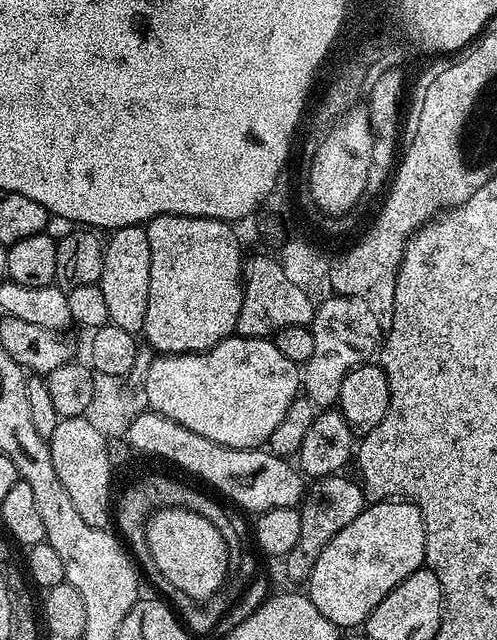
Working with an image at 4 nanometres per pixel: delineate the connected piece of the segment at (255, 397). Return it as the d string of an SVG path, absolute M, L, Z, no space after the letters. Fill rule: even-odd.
M229 337L223 339L218 345L214 345L210 350L201 351L194 355L157 354L155 358L156 360L149 365L148 372L144 375L144 395L148 398L147 406L158 414L165 415L168 419L173 419L178 425L182 425L186 429L190 429L194 433L214 441L218 445L226 445L227 447L251 447L256 449L261 445L267 444L270 433L274 433L274 429L278 429L278 421L282 421L282 417L286 417L286 409L290 409L292 400L297 398L298 392L302 387L301 368L297 364L292 363L290 357L278 353L275 342L268 337L262 339Z

